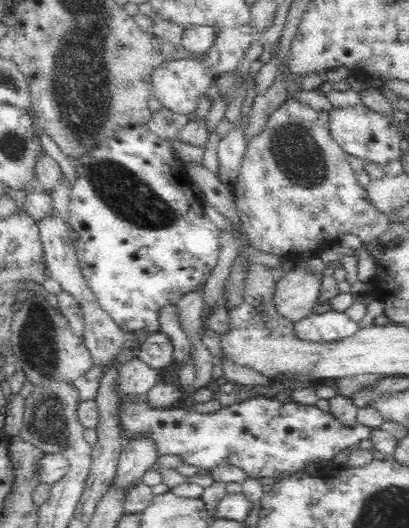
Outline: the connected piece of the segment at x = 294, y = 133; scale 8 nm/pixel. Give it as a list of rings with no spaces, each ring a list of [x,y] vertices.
[[[288,99],[267,118],[262,129],[248,139],[236,181],[230,187],[250,246],[289,258],[306,251],[318,251],[327,246],[328,241],[339,240],[346,233],[356,235],[363,244],[376,242],[388,230],[389,215],[372,204],[365,188],[356,180],[347,153],[334,141],[329,126],[320,121],[319,113],[308,104]]]

